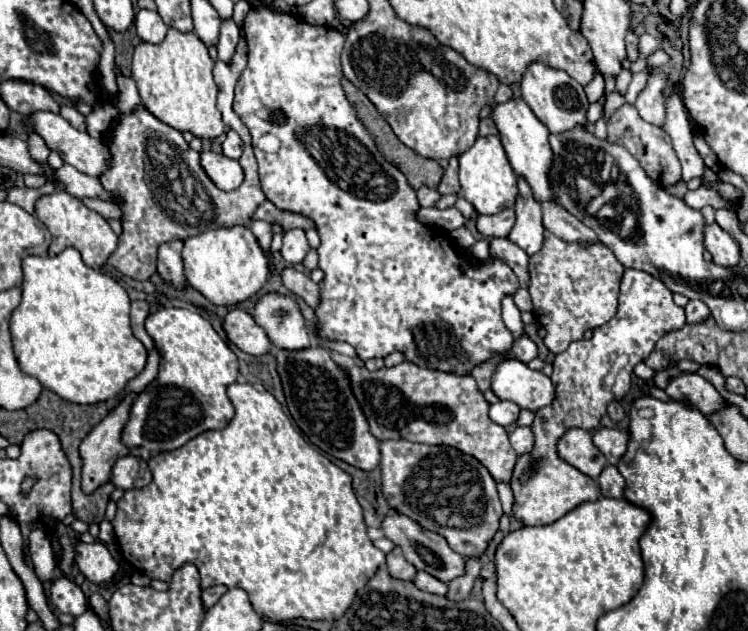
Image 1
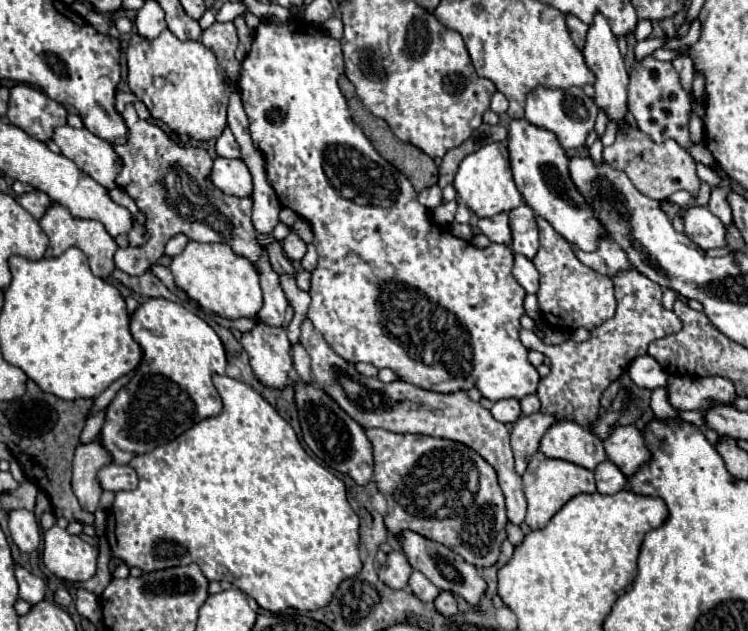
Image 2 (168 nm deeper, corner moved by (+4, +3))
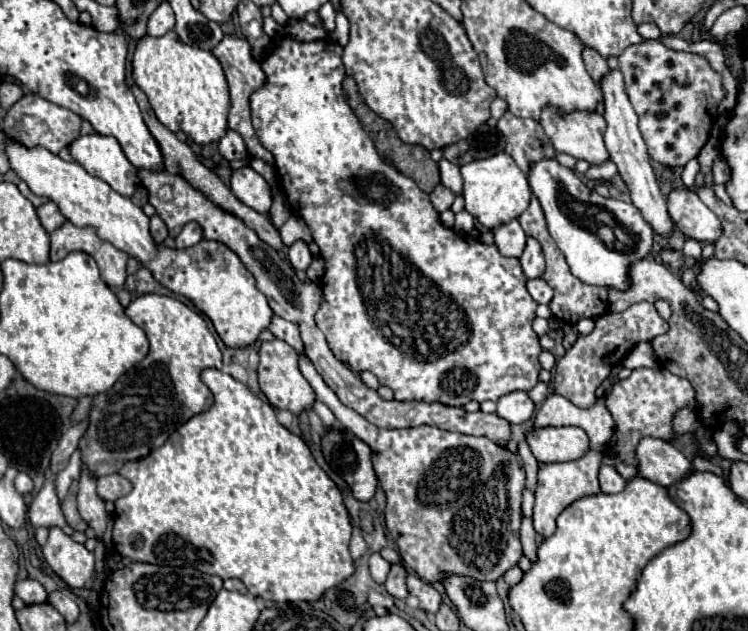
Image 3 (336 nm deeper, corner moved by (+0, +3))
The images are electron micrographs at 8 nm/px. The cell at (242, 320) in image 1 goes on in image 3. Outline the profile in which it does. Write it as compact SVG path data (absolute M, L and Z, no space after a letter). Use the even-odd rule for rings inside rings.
M275 339L275 341L261 343L259 357L261 357L261 363L259 363L259 369L257 369L259 385L261 385L261 391L265 393L265 397L269 399L269 403L273 407L287 409L293 415L299 415L299 413L307 411L309 407L313 407L313 403L317 401L317 395L299 371L297 353L293 349L289 349L289 345L285 345L285 341Z

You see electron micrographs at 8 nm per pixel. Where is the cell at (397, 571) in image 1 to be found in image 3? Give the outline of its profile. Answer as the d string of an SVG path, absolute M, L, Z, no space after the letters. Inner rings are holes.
M391 565L389 577L385 581L385 589L391 597L395 597L395 599L405 599L407 597L405 577L407 577L407 571L405 571L403 565Z

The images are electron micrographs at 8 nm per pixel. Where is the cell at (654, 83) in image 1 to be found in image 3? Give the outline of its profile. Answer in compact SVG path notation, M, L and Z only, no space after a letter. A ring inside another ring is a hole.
M659 39L629 45L619 55L619 69L625 77L625 93L629 93L629 101L633 101L639 117L649 157L665 167L685 167L707 143L717 105L725 99L721 73L703 55L673 51Z

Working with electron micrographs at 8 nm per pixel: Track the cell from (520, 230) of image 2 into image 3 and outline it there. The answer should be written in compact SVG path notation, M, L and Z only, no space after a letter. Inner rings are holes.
M533 237L527 239L527 247L525 247L525 251L523 251L523 255L521 255L519 261L521 261L523 273L525 273L527 279L537 279L537 277L541 277L545 273L543 253L541 253L539 243Z

